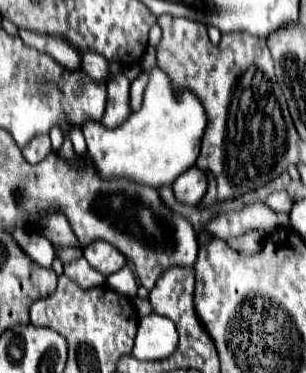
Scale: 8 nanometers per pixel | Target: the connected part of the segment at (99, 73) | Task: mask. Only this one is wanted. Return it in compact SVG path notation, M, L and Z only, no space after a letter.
M86 51L82 55L82 71L86 75L90 75L90 79L96 79L96 83L106 83L108 75L110 75L110 67L108 61L92 51Z

